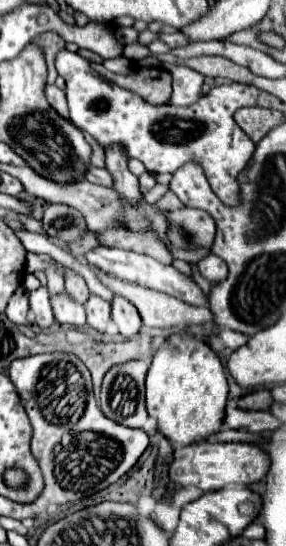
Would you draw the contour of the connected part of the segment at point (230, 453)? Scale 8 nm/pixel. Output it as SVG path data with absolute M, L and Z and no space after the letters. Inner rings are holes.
M198 442L188 446L178 446L174 450L174 460L170 462L168 478L170 482L186 488L196 486L200 490L218 490L228 484L254 484L262 480L268 472L270 458L256 444L248 442Z

